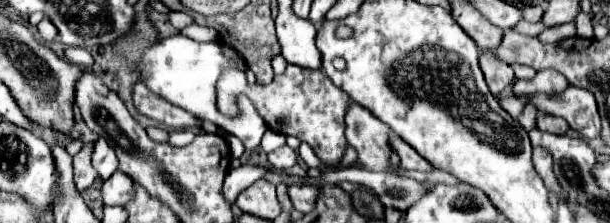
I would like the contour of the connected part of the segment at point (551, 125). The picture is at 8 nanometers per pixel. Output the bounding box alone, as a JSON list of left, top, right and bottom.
[536,113,570,135]

